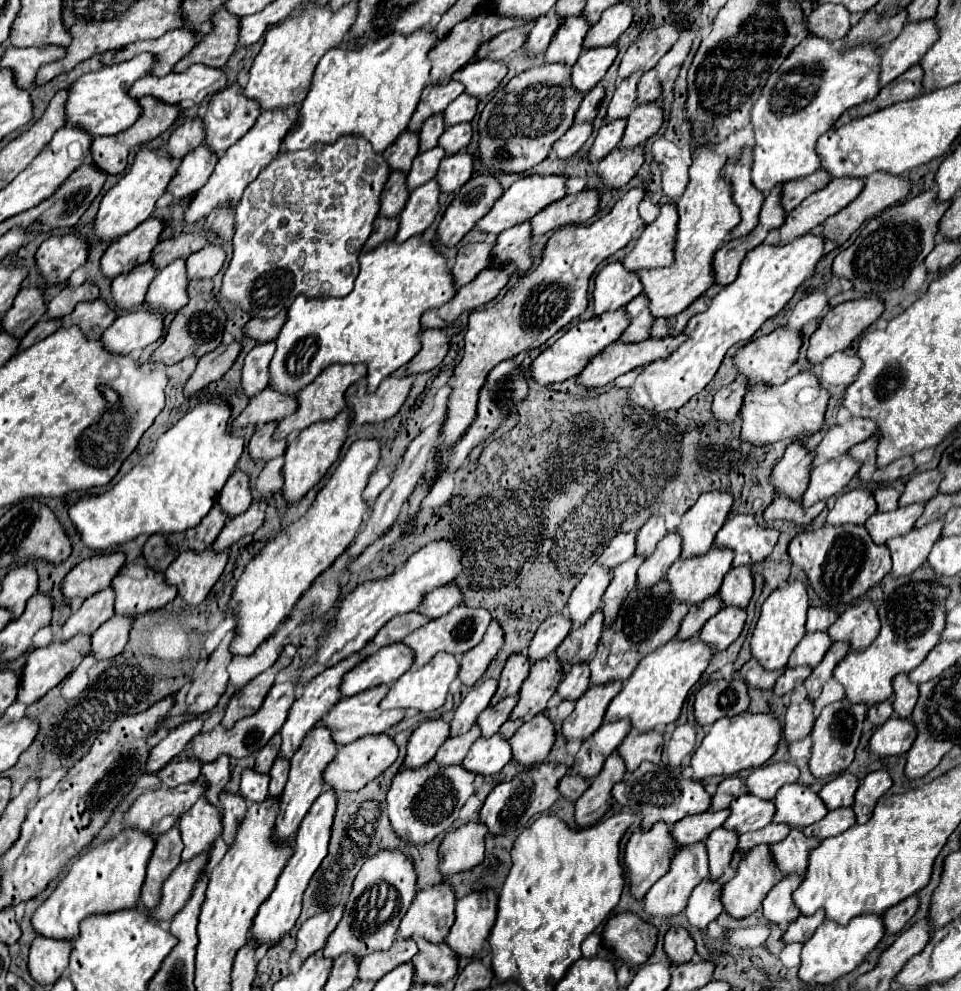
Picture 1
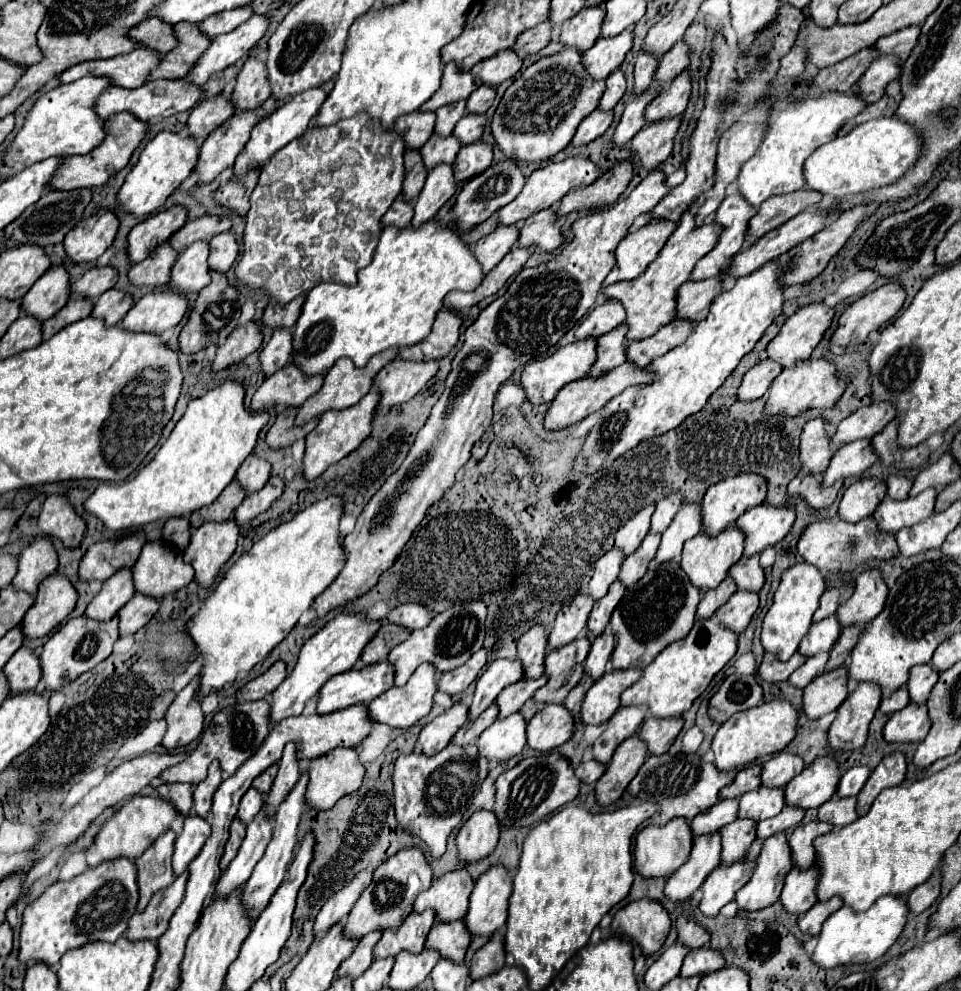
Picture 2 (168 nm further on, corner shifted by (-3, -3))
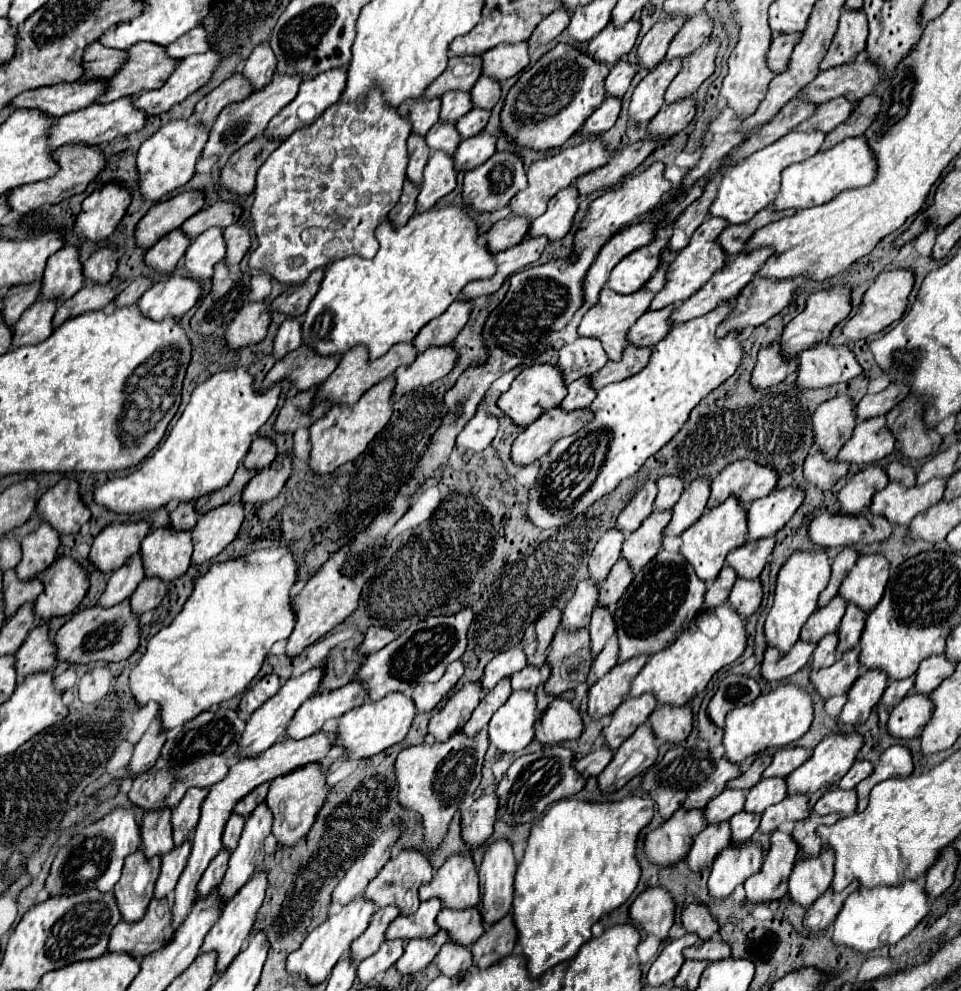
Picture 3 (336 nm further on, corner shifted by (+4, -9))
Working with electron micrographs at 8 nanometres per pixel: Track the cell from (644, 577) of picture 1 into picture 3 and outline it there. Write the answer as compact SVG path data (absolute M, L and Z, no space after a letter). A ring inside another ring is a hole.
M697 477L689 483L689 487L683 491L679 501L673 507L673 521L665 529L665 533L679 535L689 525L693 525L705 511L707 499L711 495L711 479L709 477Z

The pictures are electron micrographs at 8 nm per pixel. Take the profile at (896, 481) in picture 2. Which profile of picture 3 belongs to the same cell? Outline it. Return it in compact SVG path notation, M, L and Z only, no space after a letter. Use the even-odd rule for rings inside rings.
M891 461L891 463L887 465L887 475L889 475L893 481L899 481L899 483L903 483L903 485L907 485L907 487L915 485L915 469L909 467L909 465L903 465L903 463L899 463L899 461Z

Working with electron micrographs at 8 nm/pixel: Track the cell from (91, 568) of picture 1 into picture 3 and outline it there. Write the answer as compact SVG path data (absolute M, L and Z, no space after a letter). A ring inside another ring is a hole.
M149 519L111 523L95 537L89 561L103 573L111 573L121 567L133 553L139 551L139 545L149 531Z

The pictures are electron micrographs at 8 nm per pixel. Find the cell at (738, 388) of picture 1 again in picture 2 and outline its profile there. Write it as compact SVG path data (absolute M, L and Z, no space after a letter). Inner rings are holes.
M762 361L758 365L754 365L746 375L744 381L738 389L738 399L740 401L754 401L760 399L766 391L768 391L768 383L772 383L772 379L782 371L782 367L776 361Z

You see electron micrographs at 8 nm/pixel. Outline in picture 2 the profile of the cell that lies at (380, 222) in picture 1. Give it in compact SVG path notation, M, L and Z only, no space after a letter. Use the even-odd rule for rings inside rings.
M400 195L400 197L392 203L392 207L384 213L384 217L382 217L382 227L394 225L394 227L398 227L398 229L404 229L404 227L410 225L412 215L414 215L414 205L408 203L408 201L404 201L404 197Z

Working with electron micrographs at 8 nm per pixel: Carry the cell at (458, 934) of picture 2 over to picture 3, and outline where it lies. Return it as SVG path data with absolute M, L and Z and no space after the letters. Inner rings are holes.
M443 907L437 915L437 925L449 931L451 941L461 941L461 945L473 945L481 937L481 933L485 933L485 923L477 907L461 911Z

